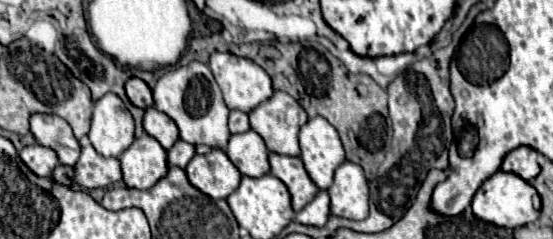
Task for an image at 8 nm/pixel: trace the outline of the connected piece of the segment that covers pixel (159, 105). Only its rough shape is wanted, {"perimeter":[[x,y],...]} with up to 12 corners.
{"perimeter":[[202,62],[152,90],[180,138],[224,150],[228,108]]}

